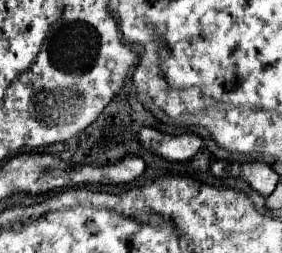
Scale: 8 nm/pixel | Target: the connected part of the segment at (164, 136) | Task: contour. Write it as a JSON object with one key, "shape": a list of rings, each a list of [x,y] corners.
{"shape":[[[144,127],[140,131],[140,143],[168,159],[168,161],[188,161],[196,155],[196,151],[202,145],[202,137],[194,135],[194,133],[182,133],[182,135],[168,135],[168,133],[160,133],[154,127]]]}

